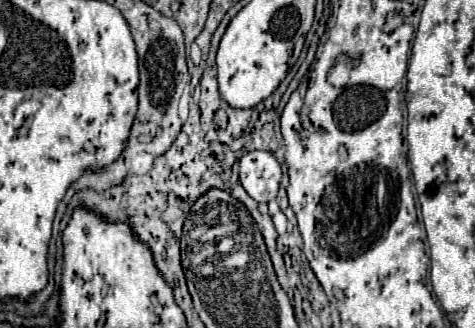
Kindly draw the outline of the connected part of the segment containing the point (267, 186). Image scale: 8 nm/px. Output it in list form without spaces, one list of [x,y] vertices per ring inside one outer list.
[[[252,150],[240,158],[240,184],[256,202],[272,202],[278,194],[282,170],[272,152]]]

